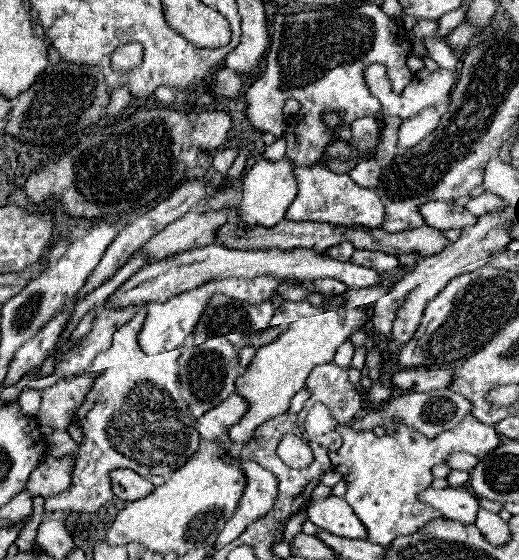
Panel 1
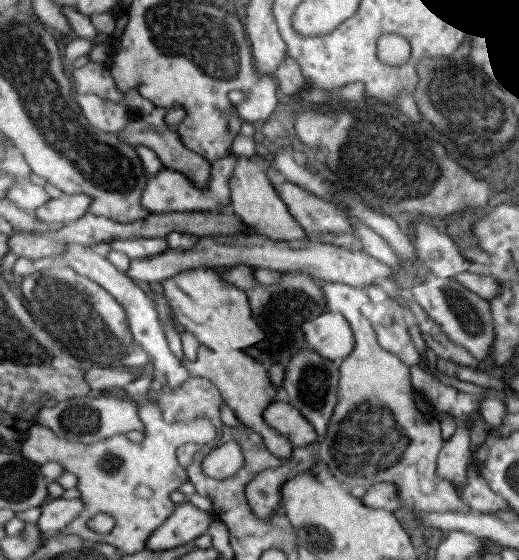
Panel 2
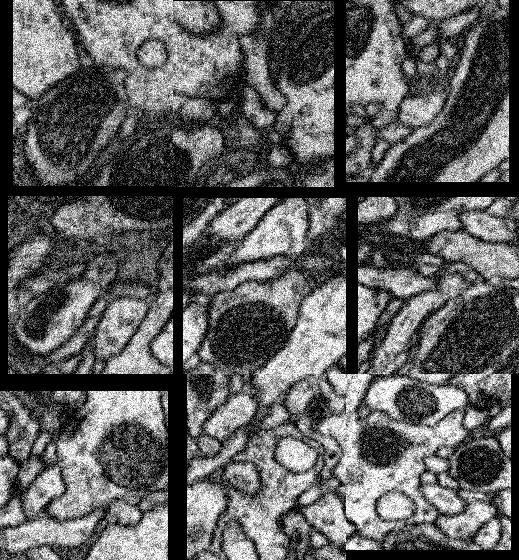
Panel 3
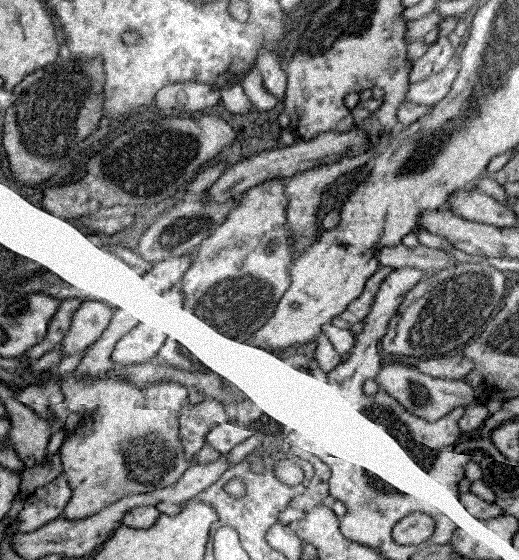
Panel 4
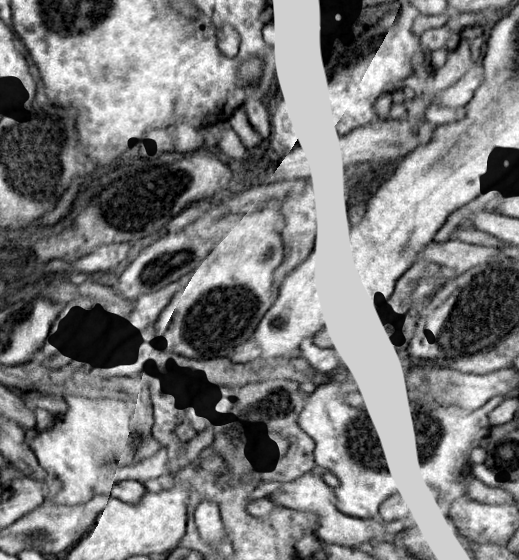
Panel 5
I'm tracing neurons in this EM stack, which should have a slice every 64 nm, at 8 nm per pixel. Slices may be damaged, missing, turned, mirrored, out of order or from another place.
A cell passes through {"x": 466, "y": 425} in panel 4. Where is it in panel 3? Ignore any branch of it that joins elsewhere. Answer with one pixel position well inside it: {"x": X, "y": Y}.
{"x": 476, "y": 418}

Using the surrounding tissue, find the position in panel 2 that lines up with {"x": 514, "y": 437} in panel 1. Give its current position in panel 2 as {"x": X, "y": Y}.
{"x": 4, "y": 447}

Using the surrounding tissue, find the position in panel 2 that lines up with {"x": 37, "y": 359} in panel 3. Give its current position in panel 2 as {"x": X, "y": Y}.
{"x": 473, "y": 356}

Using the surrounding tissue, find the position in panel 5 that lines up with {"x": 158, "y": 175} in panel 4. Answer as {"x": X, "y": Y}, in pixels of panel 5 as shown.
{"x": 145, "y": 210}

